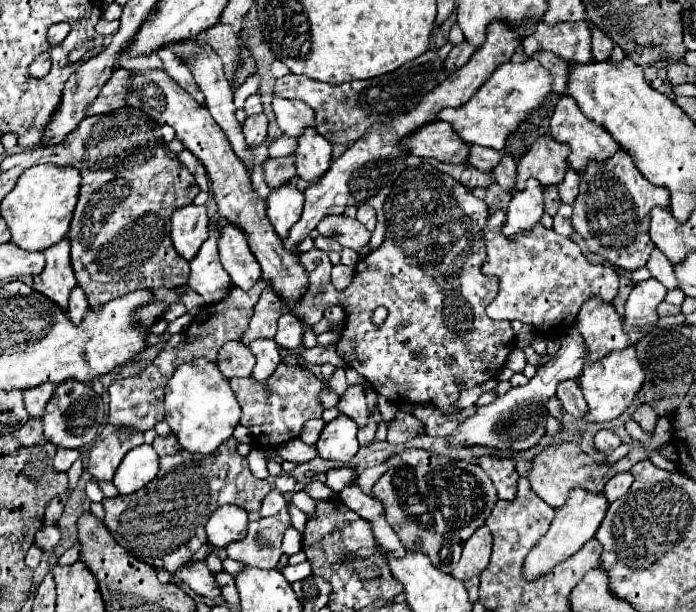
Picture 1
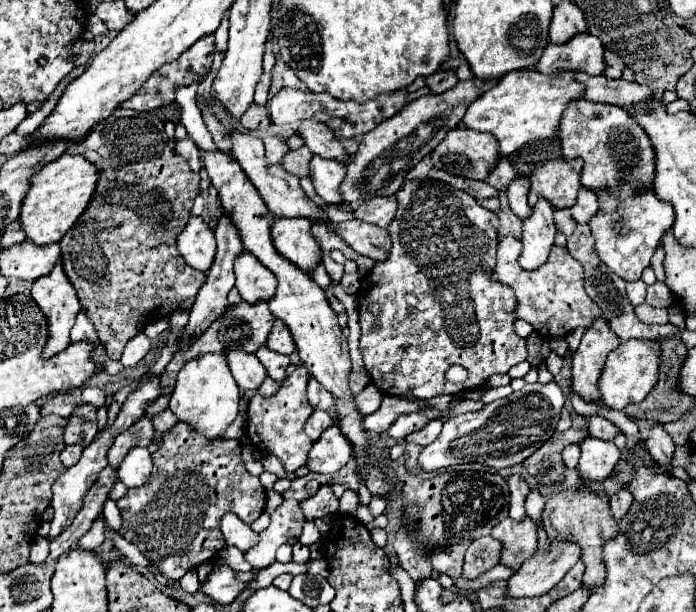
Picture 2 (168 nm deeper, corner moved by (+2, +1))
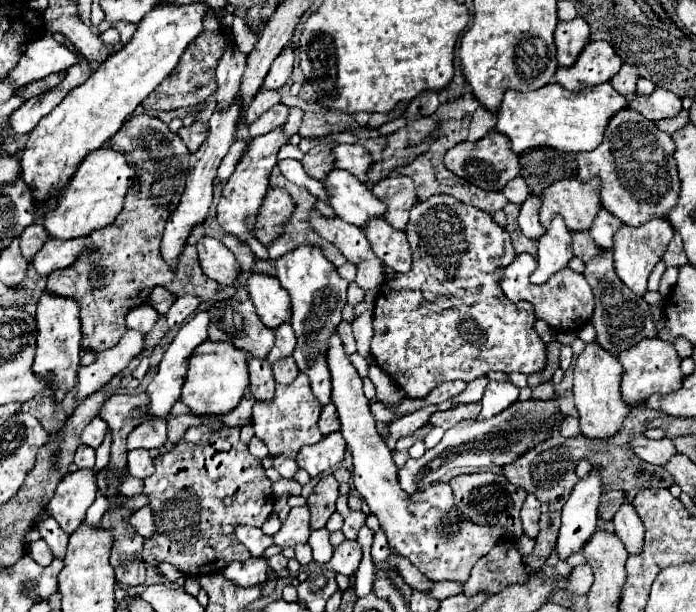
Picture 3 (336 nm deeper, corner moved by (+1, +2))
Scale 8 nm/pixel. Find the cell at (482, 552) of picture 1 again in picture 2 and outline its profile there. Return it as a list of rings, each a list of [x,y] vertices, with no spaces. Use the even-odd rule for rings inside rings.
[[[493,536],[477,538],[467,550],[463,578],[479,578],[481,574],[499,564],[499,554],[501,554],[499,540],[495,540]]]

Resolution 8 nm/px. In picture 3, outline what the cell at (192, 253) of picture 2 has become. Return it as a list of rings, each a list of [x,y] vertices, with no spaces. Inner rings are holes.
[[[202,237],[196,243],[200,267],[206,277],[212,277],[220,285],[234,285],[240,273],[240,265],[232,251],[214,237]]]

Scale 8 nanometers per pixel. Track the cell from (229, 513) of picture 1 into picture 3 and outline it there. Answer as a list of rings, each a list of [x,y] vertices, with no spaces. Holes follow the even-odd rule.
[[[238,525],[234,529],[234,535],[252,553],[252,557],[260,557],[266,551],[266,547],[272,545],[272,539],[268,535],[264,535],[262,529],[258,529],[258,527]]]

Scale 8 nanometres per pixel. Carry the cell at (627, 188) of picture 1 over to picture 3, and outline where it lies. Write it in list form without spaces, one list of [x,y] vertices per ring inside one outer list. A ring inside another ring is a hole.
[[[652,217],[642,227],[622,225],[614,233],[614,245],[612,245],[612,251],[614,251],[614,269],[616,269],[618,277],[624,281],[624,285],[630,287],[636,295],[644,295],[648,275],[654,269],[654,265],[662,259],[662,255],[664,255],[668,243],[672,241],[672,237],[674,237],[674,229],[666,221],[666,217]]]

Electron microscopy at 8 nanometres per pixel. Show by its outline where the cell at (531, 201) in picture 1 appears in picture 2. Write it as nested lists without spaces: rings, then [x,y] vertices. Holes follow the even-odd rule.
[[[539,198],[539,202],[533,208],[533,214],[523,220],[523,254],[519,258],[519,264],[523,270],[537,270],[547,262],[551,254],[551,246],[555,246],[555,222],[553,222],[553,206]]]

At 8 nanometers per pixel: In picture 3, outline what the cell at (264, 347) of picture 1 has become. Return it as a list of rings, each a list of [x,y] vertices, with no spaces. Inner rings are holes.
[[[284,357],[284,359],[276,361],[272,365],[272,369],[274,369],[274,379],[278,383],[282,383],[282,385],[290,385],[296,379],[296,375],[298,375],[298,367],[296,367],[292,357]]]

